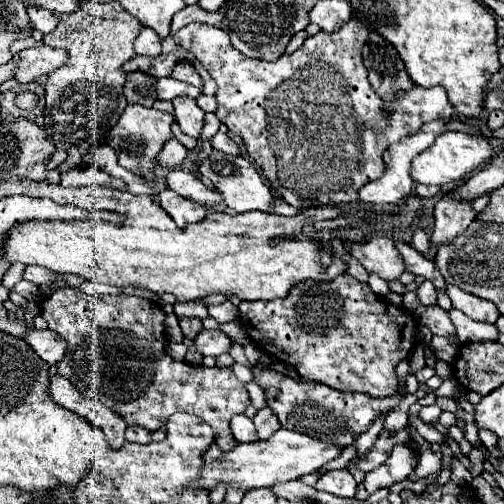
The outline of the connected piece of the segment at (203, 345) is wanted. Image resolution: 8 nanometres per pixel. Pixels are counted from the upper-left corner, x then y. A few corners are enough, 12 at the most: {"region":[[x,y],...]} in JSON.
{"region":[[202,330],[194,346],[202,356],[230,350],[232,340],[222,330]]}

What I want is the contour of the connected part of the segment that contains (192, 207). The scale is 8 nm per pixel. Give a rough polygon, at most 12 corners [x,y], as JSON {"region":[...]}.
{"region":[[168,188],[158,194],[160,206],[178,226],[200,222],[206,206]]}

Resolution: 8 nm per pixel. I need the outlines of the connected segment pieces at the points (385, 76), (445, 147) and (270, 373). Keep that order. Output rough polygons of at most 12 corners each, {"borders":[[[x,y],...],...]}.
{"borders":[[[368,32],[362,60],[386,104],[414,86],[396,48]],[[442,132],[412,158],[420,184],[456,184],[484,164],[482,136]],[[254,366],[286,430],[350,446],[402,396],[372,398]]]}

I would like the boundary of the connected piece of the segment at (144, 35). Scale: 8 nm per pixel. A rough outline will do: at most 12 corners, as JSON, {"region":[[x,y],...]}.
{"region":[[142,28],[134,52],[158,56],[160,40],[154,30]]}

